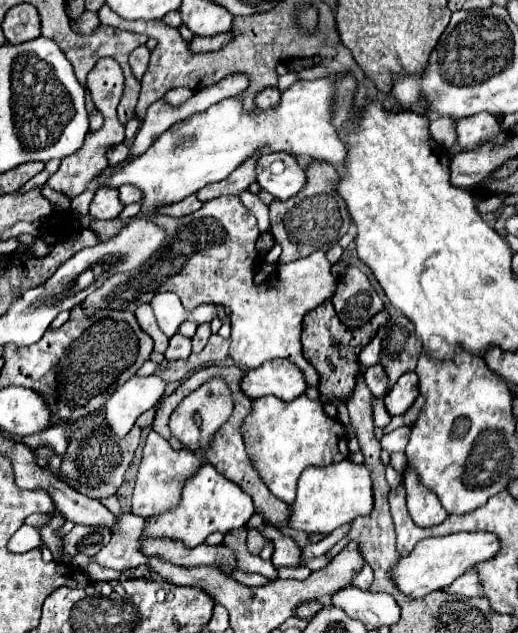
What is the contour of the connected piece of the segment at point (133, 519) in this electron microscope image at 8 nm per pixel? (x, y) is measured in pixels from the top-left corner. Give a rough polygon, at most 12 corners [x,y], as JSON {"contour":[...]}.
{"contour":[[124,513],[110,543],[93,557],[72,560],[84,571],[96,562],[122,573],[146,563],[138,535],[148,521]]}

